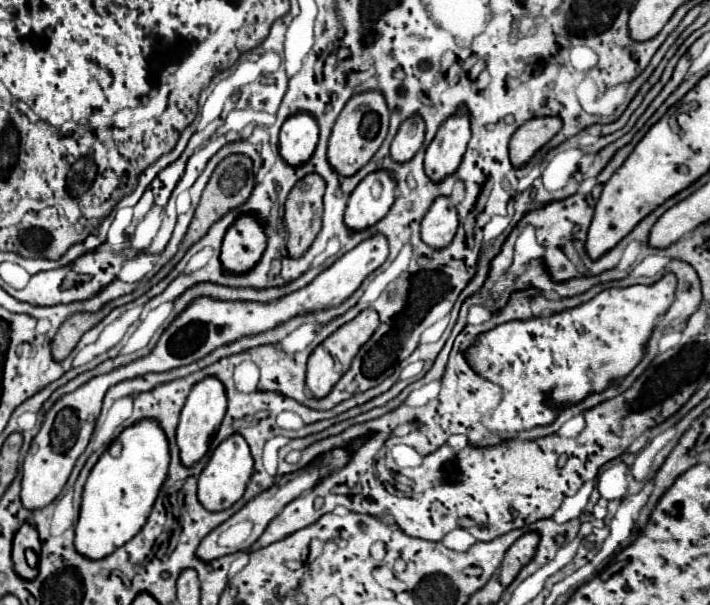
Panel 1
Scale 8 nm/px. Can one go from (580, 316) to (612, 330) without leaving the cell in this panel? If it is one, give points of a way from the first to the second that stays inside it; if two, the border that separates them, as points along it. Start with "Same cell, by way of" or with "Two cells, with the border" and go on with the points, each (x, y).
Same cell, by way of (595, 329)

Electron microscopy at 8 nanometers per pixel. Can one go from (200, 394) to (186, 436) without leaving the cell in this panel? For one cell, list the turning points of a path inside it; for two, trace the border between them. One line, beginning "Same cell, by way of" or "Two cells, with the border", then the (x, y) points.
Same cell, by way of (200, 417)

